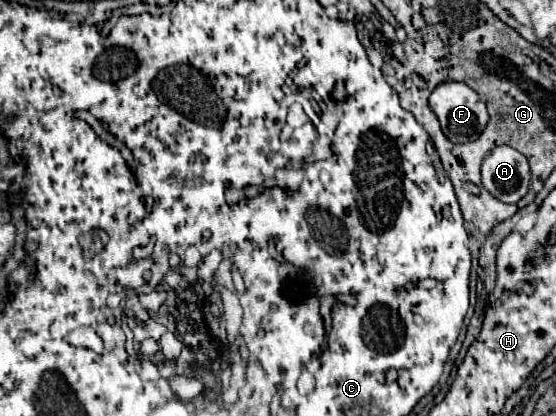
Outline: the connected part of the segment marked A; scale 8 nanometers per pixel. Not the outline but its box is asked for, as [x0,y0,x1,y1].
[481,146,529,204]

